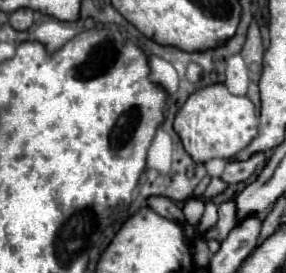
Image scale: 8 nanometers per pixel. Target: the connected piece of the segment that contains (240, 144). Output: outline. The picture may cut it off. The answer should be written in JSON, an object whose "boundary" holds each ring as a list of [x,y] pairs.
{"boundary":[[[214,84],[190,94],[186,104],[176,114],[174,130],[178,132],[190,158],[204,164],[212,158],[230,160],[240,150],[244,150],[258,136],[258,118],[254,104],[246,96],[234,96],[226,90],[224,84]]]}

